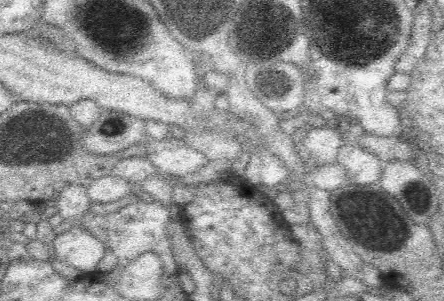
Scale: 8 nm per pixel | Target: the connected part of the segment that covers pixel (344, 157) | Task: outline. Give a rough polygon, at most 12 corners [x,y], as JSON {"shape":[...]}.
{"shape":[[346,142],[336,160],[360,186],[382,174],[374,153]]}

